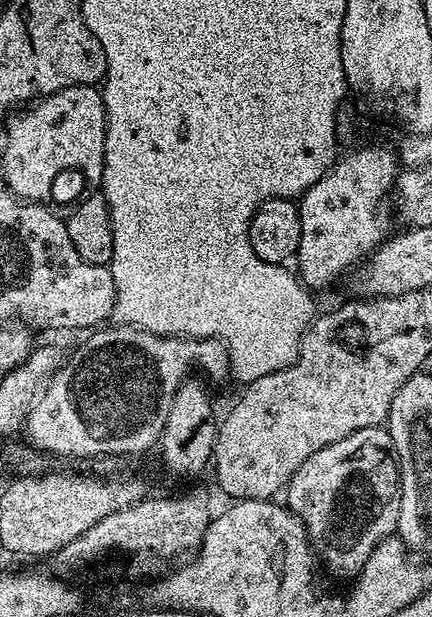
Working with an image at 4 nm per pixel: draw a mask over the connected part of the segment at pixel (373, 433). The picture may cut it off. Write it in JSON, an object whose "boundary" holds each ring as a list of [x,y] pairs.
{"boundary":[[[384,426],[362,428],[358,432],[350,432],[350,436],[342,440],[334,440],[334,444],[326,444],[326,448],[318,448],[318,452],[314,452],[314,456],[310,456],[298,472],[294,472],[286,487],[286,505],[304,522],[315,553],[322,559],[323,565],[325,562],[334,573],[344,578],[351,579],[359,574],[377,544],[383,538],[396,534],[401,459],[396,458],[396,442],[387,432]]]}

